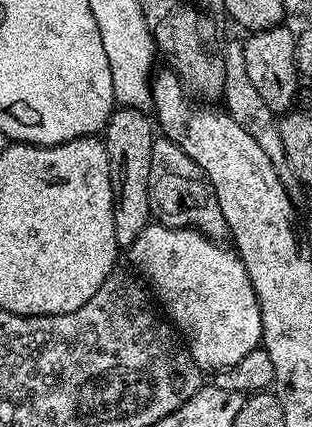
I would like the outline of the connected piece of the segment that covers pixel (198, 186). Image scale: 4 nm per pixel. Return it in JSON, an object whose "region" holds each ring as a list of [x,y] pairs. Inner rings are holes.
{"region":[[[157,139],[153,143],[153,163],[149,167],[149,203],[151,204],[152,218],[158,224],[168,225],[174,229],[196,229],[212,241],[222,242],[228,236],[225,215],[221,215],[221,203],[217,203],[217,195],[201,167],[181,151],[175,141]]]}

